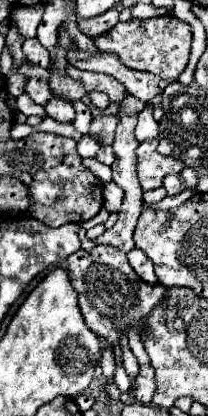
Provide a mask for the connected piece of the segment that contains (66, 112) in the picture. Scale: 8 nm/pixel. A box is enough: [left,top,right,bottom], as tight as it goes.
[44,97,74,123]

